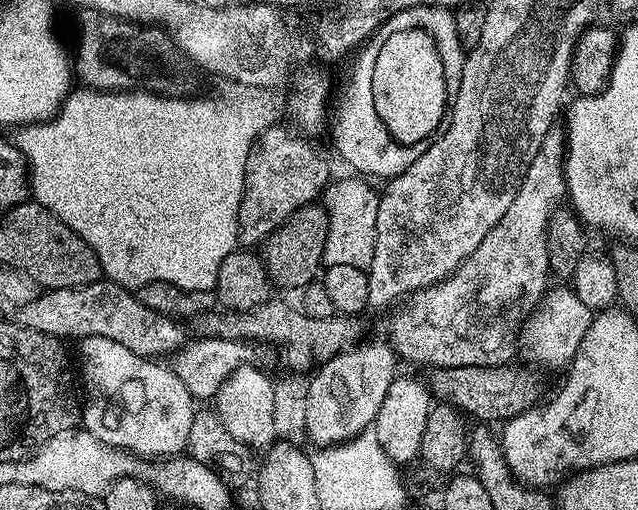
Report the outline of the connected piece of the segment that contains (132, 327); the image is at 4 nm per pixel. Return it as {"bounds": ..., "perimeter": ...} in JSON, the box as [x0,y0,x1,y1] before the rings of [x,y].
{"bounds":[23,281,179,357],"perimeter":[[[98,281],[86,287],[46,290],[24,308],[23,315],[24,326],[44,335],[53,335],[59,341],[107,337],[110,341],[119,341],[119,345],[127,345],[131,353],[146,357],[168,356],[179,346],[178,340],[173,340],[177,327],[168,314],[152,311],[137,299],[130,288],[108,281]]]}

